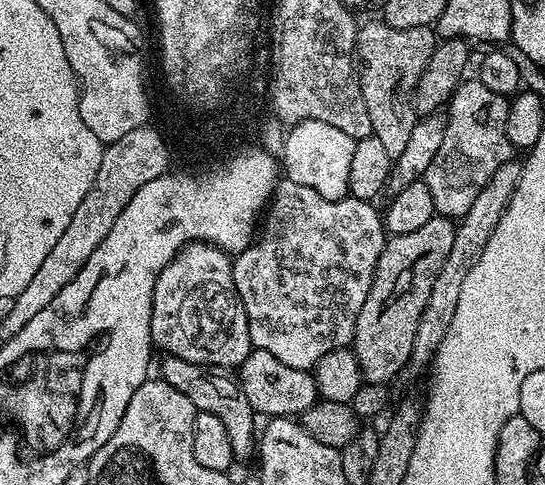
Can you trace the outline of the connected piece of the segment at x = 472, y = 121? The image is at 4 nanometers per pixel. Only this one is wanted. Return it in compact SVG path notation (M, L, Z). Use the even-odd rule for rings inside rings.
M464 80L453 92L446 106L442 148L438 148L438 156L434 156L422 179L426 188L430 188L439 217L463 218L494 172L513 161L514 148L506 136L509 105L505 95L490 92L490 88L479 80Z

